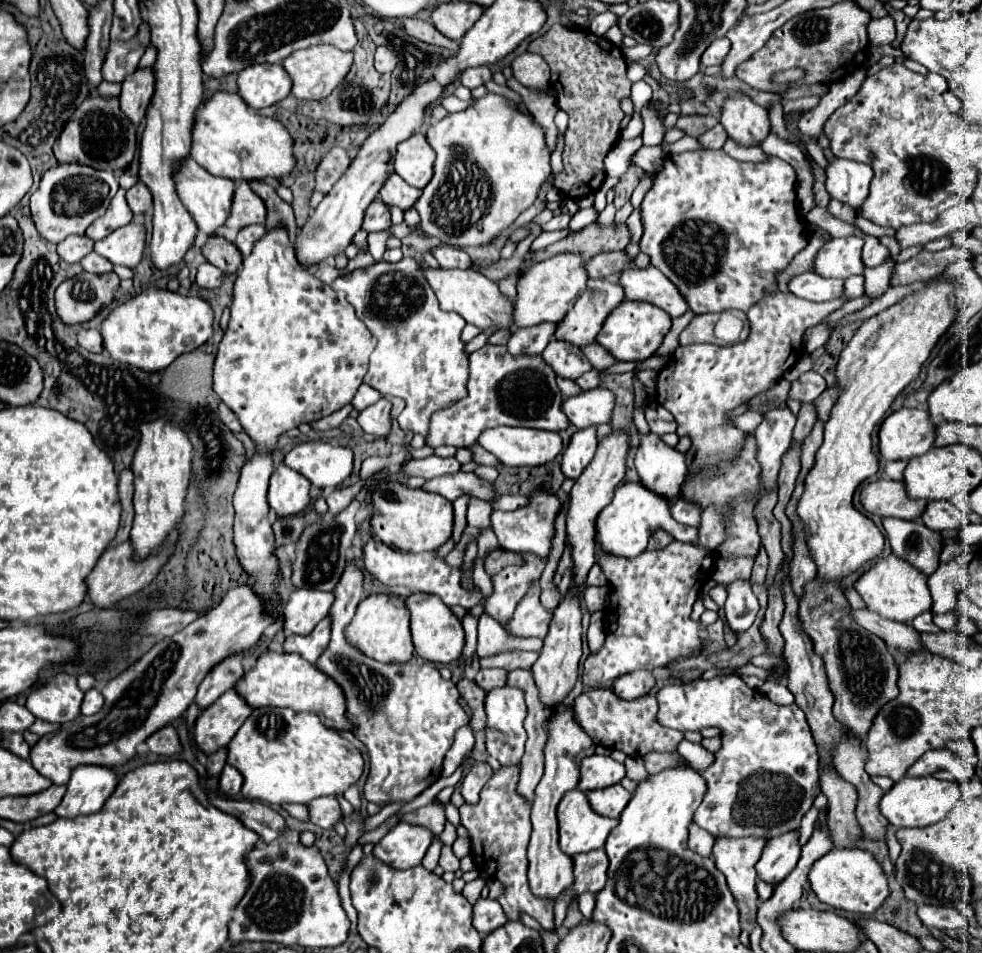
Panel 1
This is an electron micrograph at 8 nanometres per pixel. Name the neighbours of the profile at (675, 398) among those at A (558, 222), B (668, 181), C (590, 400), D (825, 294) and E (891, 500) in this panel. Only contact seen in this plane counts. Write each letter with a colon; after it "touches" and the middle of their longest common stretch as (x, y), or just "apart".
A: apart
B: touches (761, 299)
C: apart
D: touches (814, 301)
E: apart

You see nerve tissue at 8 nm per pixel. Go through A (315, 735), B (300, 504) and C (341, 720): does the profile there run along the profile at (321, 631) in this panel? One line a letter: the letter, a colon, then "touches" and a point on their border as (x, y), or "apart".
A: apart
B: apart
C: touches (299, 655)

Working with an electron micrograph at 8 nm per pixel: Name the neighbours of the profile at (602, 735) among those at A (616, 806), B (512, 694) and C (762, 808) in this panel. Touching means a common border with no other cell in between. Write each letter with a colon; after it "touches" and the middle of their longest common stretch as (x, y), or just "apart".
A: apart
B: apart
C: touches (658, 719)

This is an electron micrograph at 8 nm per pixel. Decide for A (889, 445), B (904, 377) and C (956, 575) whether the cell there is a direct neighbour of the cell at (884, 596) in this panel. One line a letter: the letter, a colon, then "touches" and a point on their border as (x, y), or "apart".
A: apart
B: touches (869, 566)
C: touches (932, 603)

